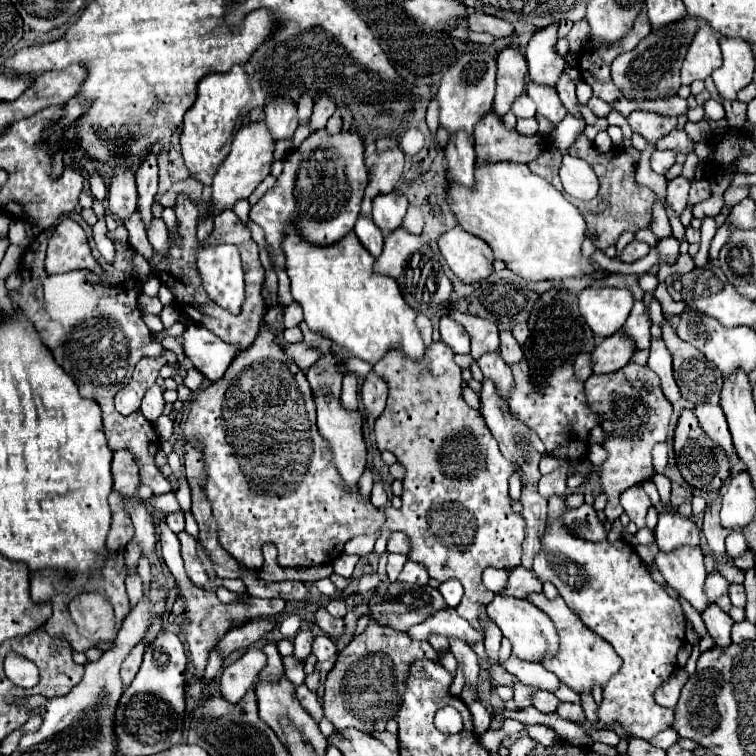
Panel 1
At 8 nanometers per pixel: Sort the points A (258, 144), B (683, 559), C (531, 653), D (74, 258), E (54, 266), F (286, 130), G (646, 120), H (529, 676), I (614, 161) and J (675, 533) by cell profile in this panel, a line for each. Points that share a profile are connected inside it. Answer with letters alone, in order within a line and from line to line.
A
B
C
D E
F
G
H
I
J

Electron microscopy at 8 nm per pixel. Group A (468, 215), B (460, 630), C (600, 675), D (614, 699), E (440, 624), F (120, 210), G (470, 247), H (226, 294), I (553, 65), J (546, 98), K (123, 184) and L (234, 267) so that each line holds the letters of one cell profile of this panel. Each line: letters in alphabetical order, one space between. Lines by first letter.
A
B E
C
D
F K
G
H L
I
J

